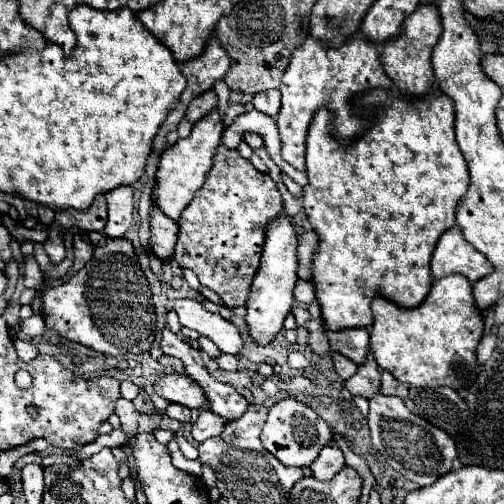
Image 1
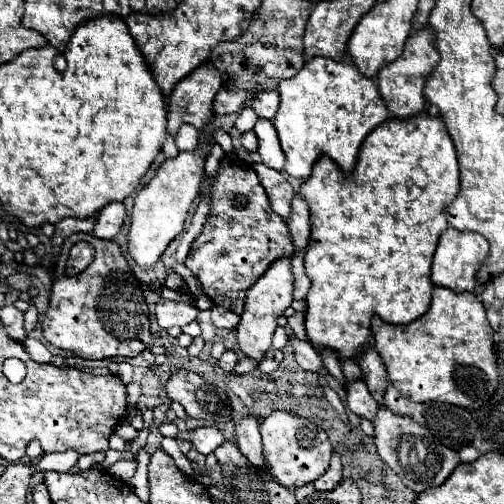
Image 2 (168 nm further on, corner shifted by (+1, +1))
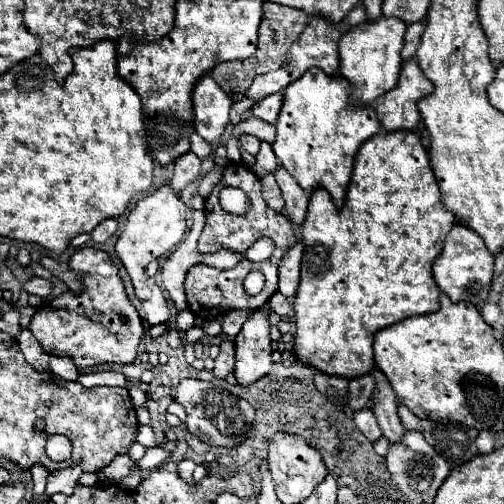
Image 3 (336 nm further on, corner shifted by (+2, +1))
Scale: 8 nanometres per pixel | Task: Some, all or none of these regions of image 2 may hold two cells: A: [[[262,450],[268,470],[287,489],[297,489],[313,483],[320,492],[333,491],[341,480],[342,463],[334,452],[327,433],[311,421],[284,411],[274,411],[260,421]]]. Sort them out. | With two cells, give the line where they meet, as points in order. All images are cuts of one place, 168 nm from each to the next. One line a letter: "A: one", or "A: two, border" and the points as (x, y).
A: two, border (333, 451), (328, 466), (313, 483)

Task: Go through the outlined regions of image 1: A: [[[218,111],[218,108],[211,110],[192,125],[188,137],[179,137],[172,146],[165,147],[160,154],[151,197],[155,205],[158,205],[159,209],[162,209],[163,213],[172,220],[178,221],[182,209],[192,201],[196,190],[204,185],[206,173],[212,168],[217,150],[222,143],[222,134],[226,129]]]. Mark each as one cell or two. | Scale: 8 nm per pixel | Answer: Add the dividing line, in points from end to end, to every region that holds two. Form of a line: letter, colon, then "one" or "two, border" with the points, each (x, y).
A: one

